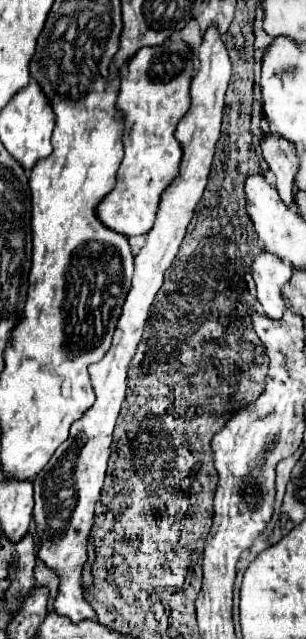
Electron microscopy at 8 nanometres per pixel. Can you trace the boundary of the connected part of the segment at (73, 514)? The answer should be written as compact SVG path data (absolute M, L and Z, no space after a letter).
M209 26L209 30L203 34L203 42L197 50L197 56L199 56L199 70L191 82L191 110L183 116L183 120L177 126L177 136L183 146L183 166L179 170L179 178L175 178L175 182L171 182L171 186L163 192L155 226L147 234L147 244L135 256L133 284L123 304L123 314L117 322L113 344L109 352L103 356L103 360L89 366L97 400L83 414L81 420L73 422L67 442L63 442L55 450L49 464L33 478L33 486L35 486L33 520L37 524L37 542L39 542L37 554L43 562L47 562L49 568L61 574L59 594L55 598L55 612L71 618L73 622L81 622L85 618L97 616L93 606L83 596L83 584L79 582L79 578L81 578L81 568L87 560L87 536L93 526L93 510L99 500L105 472L107 472L107 460L113 444L113 426L119 416L121 404L125 400L127 366L143 336L151 302L163 284L163 274L175 260L187 224L193 216L195 204L199 202L207 186L215 144L221 132L225 92L231 80L231 58L229 58L227 44L223 42L223 36L217 26Z

